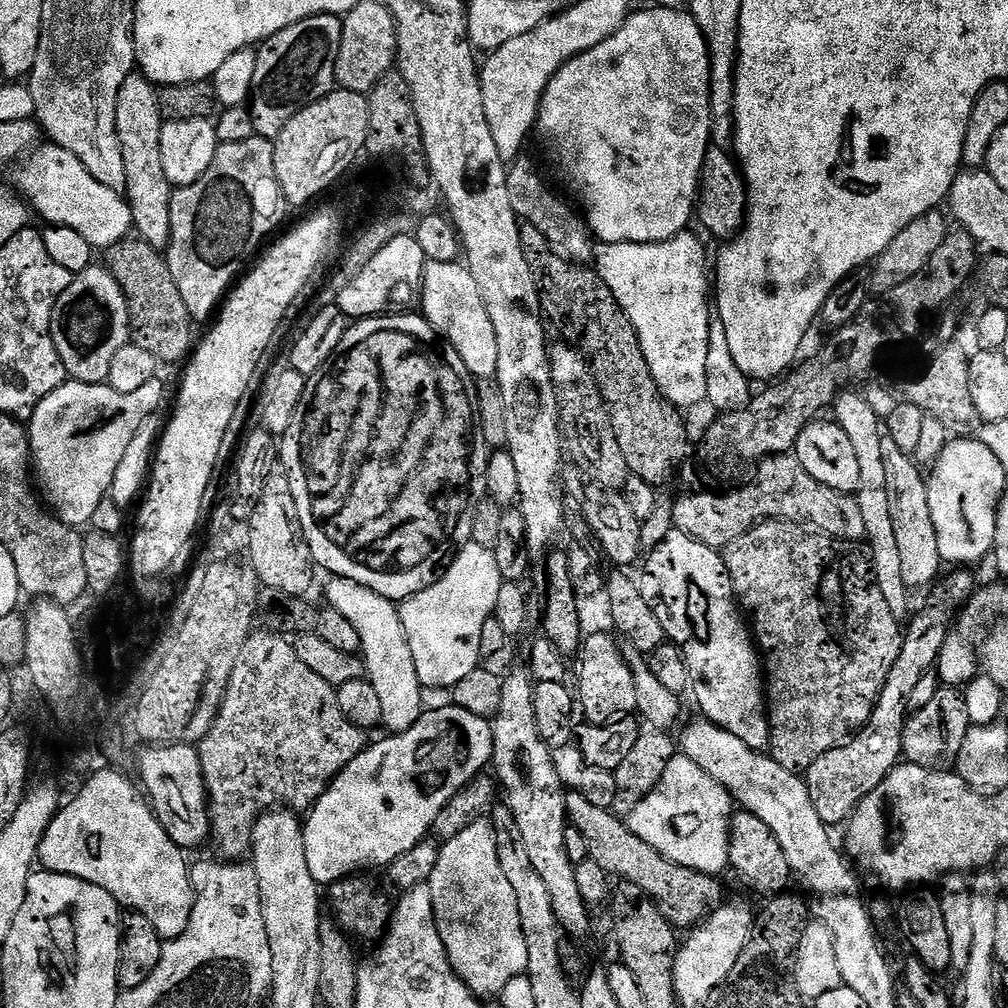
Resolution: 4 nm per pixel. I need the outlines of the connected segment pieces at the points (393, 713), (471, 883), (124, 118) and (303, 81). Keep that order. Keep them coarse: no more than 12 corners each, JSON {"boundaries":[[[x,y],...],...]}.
{"boundaries":[[[349,580],[327,581],[364,651],[381,725],[404,732],[422,714],[402,668],[398,608]],[[472,834],[443,841],[431,923],[473,997],[521,975],[517,925]],[[125,80],[114,101],[131,223],[168,246],[169,197],[154,163],[157,89]],[[325,17],[255,49],[246,111],[275,141],[311,104],[330,56]]]}

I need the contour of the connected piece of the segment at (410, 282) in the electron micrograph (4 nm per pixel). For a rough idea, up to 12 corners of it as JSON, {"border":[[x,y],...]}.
{"border":[[394,238],[342,290],[356,322],[402,303],[421,279],[423,250]]}

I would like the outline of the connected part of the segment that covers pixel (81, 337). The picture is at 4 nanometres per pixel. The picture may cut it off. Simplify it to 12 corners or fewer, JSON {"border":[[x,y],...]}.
{"border":[[76,278],[52,304],[46,340],[73,381],[114,359],[108,316]]}

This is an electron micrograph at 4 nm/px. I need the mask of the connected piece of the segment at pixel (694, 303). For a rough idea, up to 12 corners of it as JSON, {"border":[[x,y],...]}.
{"border":[[689,234],[600,256],[663,399],[687,393],[710,296]]}

